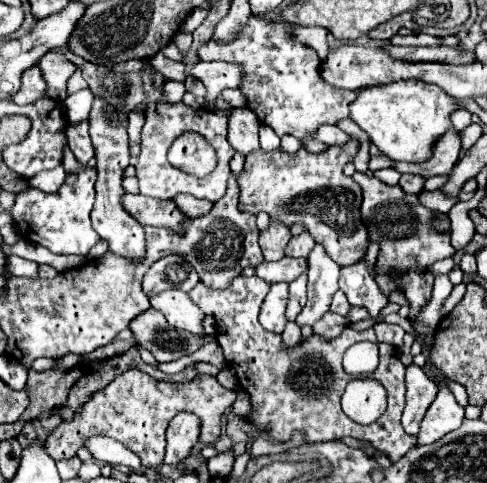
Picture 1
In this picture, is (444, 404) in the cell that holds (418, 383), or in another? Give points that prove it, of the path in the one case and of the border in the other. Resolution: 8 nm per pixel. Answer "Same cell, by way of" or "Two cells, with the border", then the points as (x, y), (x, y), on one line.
Two cells, with the border (417, 436), (422, 420), (424, 419), (424, 416), (426, 415), (428, 408), (430, 408), (432, 402), (436, 399), (439, 390), (439, 385)

